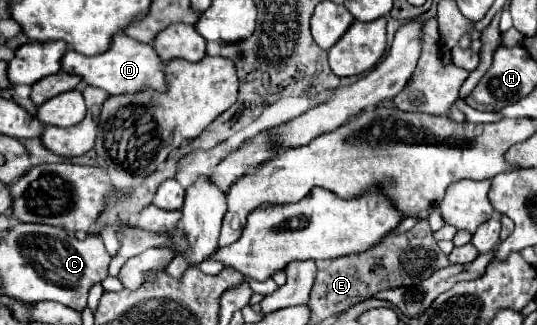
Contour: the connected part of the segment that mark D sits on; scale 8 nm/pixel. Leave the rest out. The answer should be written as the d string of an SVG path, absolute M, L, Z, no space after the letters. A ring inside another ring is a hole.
M114 34L106 52L96 56L82 56L78 52L68 50L62 58L62 70L66 74L80 76L88 86L100 88L108 94L126 94L126 92L140 92L142 88L150 86L154 90L166 90L164 74L162 74L162 60L156 56L150 44L136 42L126 34Z

